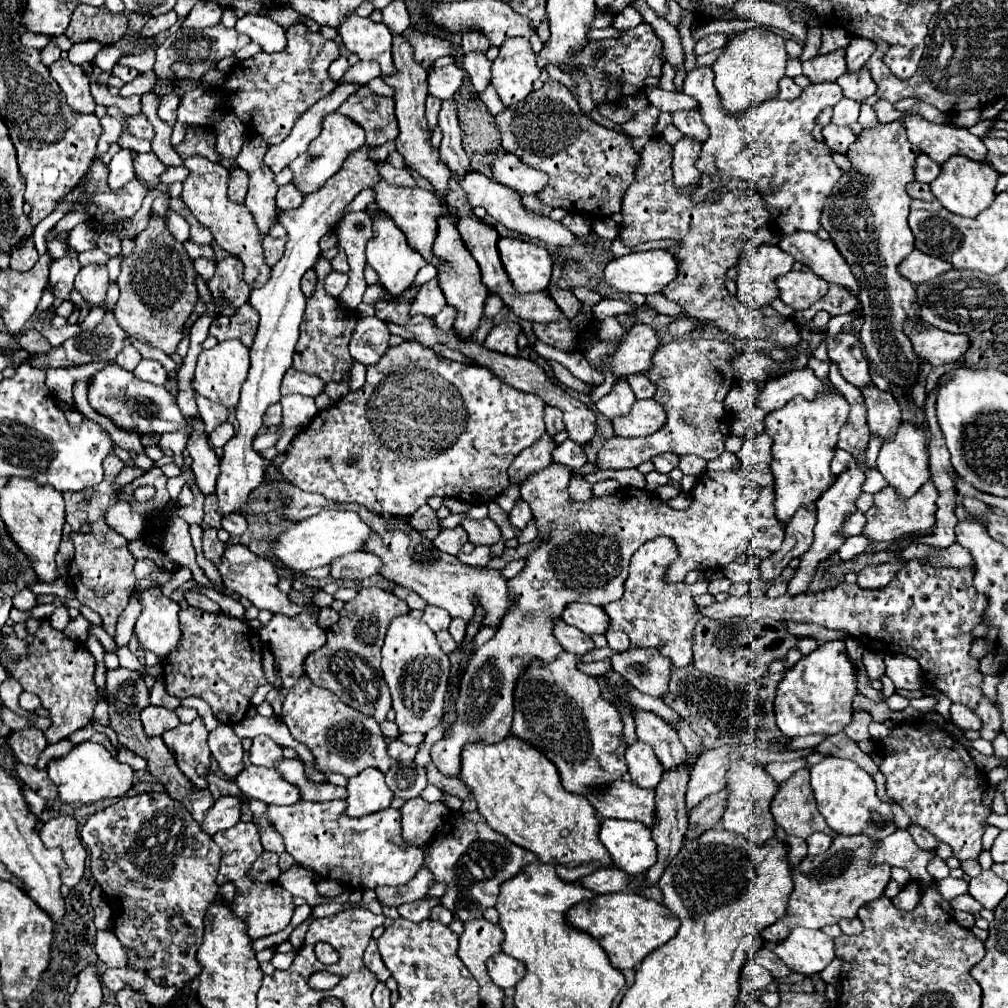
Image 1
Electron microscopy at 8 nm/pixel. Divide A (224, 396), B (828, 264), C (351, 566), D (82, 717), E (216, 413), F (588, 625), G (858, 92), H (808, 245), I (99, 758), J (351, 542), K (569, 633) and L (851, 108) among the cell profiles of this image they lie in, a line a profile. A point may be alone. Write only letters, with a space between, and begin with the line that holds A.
A
B H
C
D
E
F
G
I
J
K
L

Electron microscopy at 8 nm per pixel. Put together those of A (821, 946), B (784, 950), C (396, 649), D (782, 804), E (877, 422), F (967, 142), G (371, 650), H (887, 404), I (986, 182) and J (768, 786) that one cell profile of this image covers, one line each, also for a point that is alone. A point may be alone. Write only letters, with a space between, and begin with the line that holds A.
A B
C
D
E H
F
G
I
J

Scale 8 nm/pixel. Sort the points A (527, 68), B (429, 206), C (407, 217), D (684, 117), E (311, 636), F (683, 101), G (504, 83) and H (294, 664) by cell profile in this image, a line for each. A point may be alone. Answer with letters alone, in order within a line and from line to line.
A G
B C
D
E H
F

